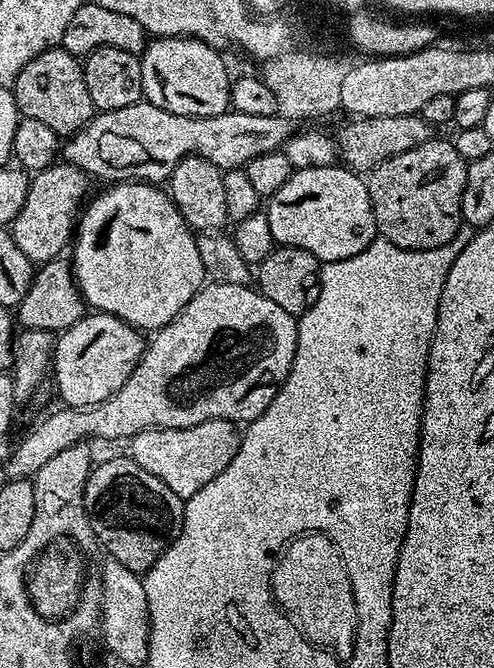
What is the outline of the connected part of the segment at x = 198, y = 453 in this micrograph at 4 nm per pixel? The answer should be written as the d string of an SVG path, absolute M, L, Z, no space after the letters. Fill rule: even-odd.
M207 420L189 428L148 428L131 437L130 458L146 474L154 474L154 478L166 482L174 494L187 498L198 494L206 482L214 482L230 466L230 458L240 449L241 433L236 428L231 420Z

